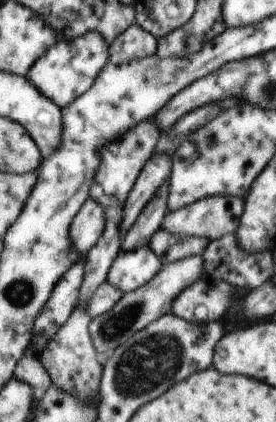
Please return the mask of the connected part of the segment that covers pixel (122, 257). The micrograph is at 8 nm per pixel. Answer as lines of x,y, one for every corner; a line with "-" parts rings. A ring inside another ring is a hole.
147,246
120,251
108,268
107,281
122,293
139,289
163,268
163,263

